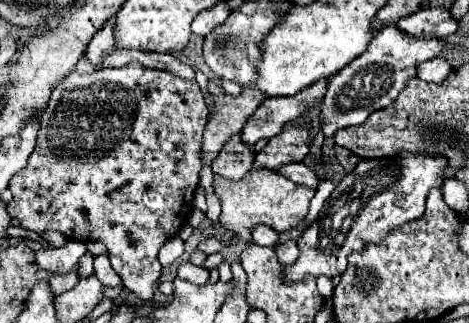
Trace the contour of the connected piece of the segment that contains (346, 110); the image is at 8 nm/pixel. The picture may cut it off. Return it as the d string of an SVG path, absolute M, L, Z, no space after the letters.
M388 25L378 31L378 37L370 43L366 53L354 61L354 65L348 65L346 69L338 71L334 77L330 77L324 103L322 103L322 133L326 139L334 135L334 131L350 125L362 125L366 117L376 111L384 109L394 103L396 95L404 89L404 85L416 77L418 65L440 57L446 51L446 41L438 37L412 37L404 31L400 31L396 25Z

